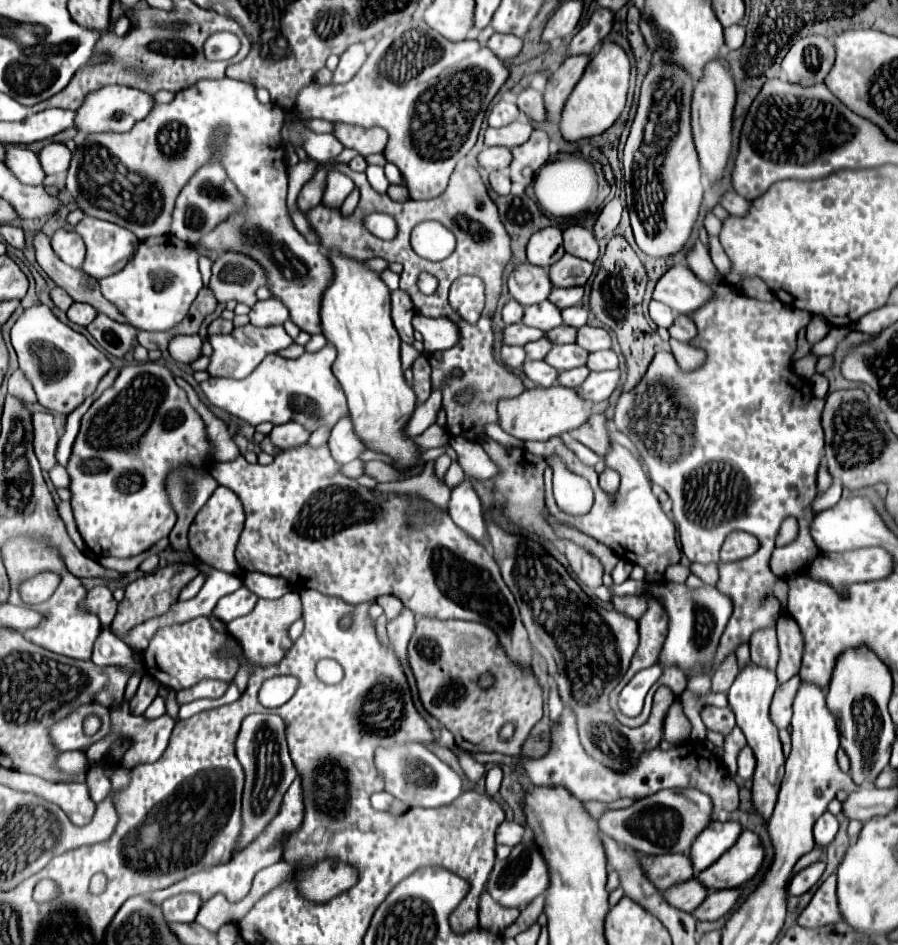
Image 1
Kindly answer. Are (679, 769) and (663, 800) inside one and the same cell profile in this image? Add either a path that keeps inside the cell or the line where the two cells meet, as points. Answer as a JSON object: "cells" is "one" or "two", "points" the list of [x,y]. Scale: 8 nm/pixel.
{"cells":"two","points":[[634,800],[652,796],[662,789],[694,788],[710,797],[712,802],[711,822]]}

